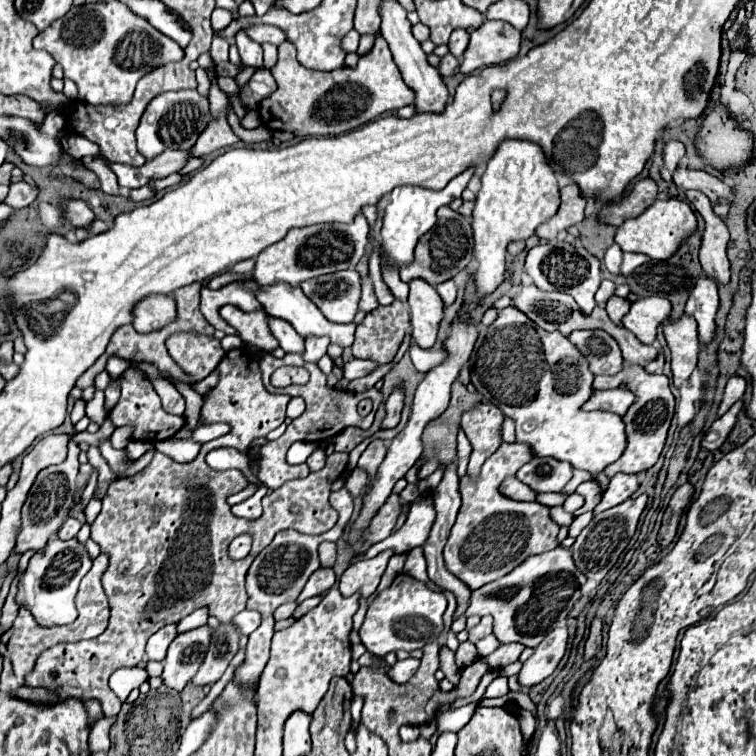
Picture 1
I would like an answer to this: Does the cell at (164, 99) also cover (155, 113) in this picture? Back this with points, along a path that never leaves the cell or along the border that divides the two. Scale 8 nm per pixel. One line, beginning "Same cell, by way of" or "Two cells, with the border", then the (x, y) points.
Same cell, by way of (161, 108)

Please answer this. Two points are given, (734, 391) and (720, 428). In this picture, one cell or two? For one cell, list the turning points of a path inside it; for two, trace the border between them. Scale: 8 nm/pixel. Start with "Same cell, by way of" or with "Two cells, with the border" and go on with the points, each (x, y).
Two cells, with the border (718, 418), (726, 413), (734, 403), (742, 400)

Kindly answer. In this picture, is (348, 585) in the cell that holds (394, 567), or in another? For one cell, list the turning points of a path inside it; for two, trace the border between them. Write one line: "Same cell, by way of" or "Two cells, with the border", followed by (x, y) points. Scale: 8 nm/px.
Two cells, with the border (369, 606), (367, 605), (368, 598), (376, 591), (381, 581), (381, 578), (387, 568), (387, 564), (391, 557), (393, 556), (393, 554)

